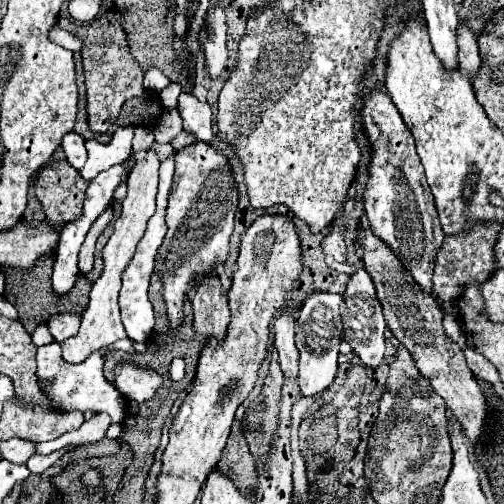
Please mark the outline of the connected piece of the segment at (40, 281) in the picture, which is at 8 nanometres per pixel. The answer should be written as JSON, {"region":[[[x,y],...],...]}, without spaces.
{"region":[[[53,256],[42,257],[34,267],[30,269],[4,269],[6,275],[6,291],[4,297],[18,309],[20,323],[28,333],[32,333],[40,323],[46,323],[52,315],[70,312],[81,315],[87,308],[89,302],[89,292],[92,283],[88,282],[84,275],[79,275],[72,290],[64,295],[54,295],[56,291],[52,289],[52,265],[54,265]]]}

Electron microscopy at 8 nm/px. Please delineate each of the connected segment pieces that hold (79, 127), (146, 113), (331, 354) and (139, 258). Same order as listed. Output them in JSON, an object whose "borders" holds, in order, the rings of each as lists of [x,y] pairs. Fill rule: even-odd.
{"borders":[[[[86,87],[78,89],[80,91],[80,103],[78,103],[78,117],[76,117],[76,127],[74,131],[84,137],[84,139],[100,139],[102,135],[94,133],[90,127],[88,127],[88,115],[86,115]]],[[[144,91],[140,97],[128,99],[122,107],[122,115],[118,117],[118,127],[124,125],[142,125],[142,127],[154,127],[160,113],[164,113],[164,105],[154,91]]],[[[314,293],[310,299],[304,301],[300,307],[298,325],[302,327],[296,333],[296,347],[300,351],[298,359],[298,387],[302,397],[314,397],[316,393],[324,391],[336,377],[338,369],[338,345],[342,341],[342,321],[340,321],[340,295],[332,293]]],[[[152,217],[148,221],[146,233],[140,239],[136,253],[132,257],[132,261],[128,263],[128,267],[122,273],[122,289],[120,289],[120,313],[122,313],[122,323],[126,329],[126,335],[130,341],[140,341],[146,343],[148,337],[152,335],[154,329],[154,311],[152,311],[152,303],[148,301],[148,285],[150,285],[150,277],[154,273],[154,261],[156,261],[156,253],[164,241],[166,235],[166,227],[164,227],[164,219],[160,217],[160,221],[156,217]]]]}

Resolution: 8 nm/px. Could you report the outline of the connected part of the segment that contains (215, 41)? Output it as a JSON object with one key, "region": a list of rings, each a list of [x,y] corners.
{"region":[[[218,5],[212,15],[208,17],[206,27],[206,41],[204,41],[204,57],[206,67],[212,77],[218,77],[222,71],[228,69],[228,55],[226,55],[226,17],[224,7]]]}

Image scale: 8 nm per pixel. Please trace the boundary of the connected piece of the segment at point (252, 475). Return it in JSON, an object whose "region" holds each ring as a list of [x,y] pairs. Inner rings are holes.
{"region":[[[234,419],[230,437],[226,441],[226,447],[222,451],[222,457],[218,461],[218,469],[226,471],[244,493],[254,491],[256,483],[256,461],[252,461],[252,453],[248,449],[248,441],[244,441],[244,431],[242,431],[242,419]]]}

